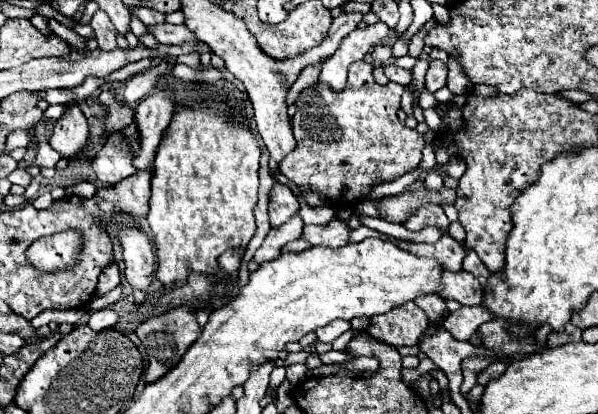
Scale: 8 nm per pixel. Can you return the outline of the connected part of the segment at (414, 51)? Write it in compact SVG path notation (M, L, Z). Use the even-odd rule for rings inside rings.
M433 17L431 21L427 21L427 23L419 29L419 33L411 39L408 46L408 54L411 57L418 58L419 55L421 55L421 51L423 51L423 47L425 47L425 41L423 41L423 39L425 39L425 35L429 33L431 27L435 27L435 17Z

